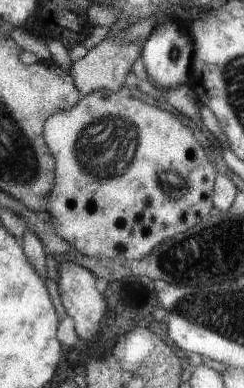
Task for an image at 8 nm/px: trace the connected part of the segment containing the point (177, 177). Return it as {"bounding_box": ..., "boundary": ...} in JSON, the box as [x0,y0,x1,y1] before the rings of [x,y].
{"bounding_box":[43,89,216,263],"boundary":[[[99,89],[88,95],[81,96],[78,103],[69,110],[62,110],[52,114],[44,124],[43,136],[51,154],[55,157],[55,182],[53,188],[45,198],[47,201],[46,211],[50,213],[53,221],[54,231],[62,239],[72,244],[84,255],[97,258],[108,258],[110,263],[128,263],[130,260],[140,260],[151,251],[158,247],[164,240],[168,240],[172,235],[186,232],[187,229],[194,227],[200,220],[204,219],[210,211],[214,209],[214,189],[216,171],[210,165],[210,159],[202,145],[194,139],[194,135],[175,117],[170,109],[158,103],[148,105],[142,100],[132,99],[126,91],[114,93],[112,90]]]}

